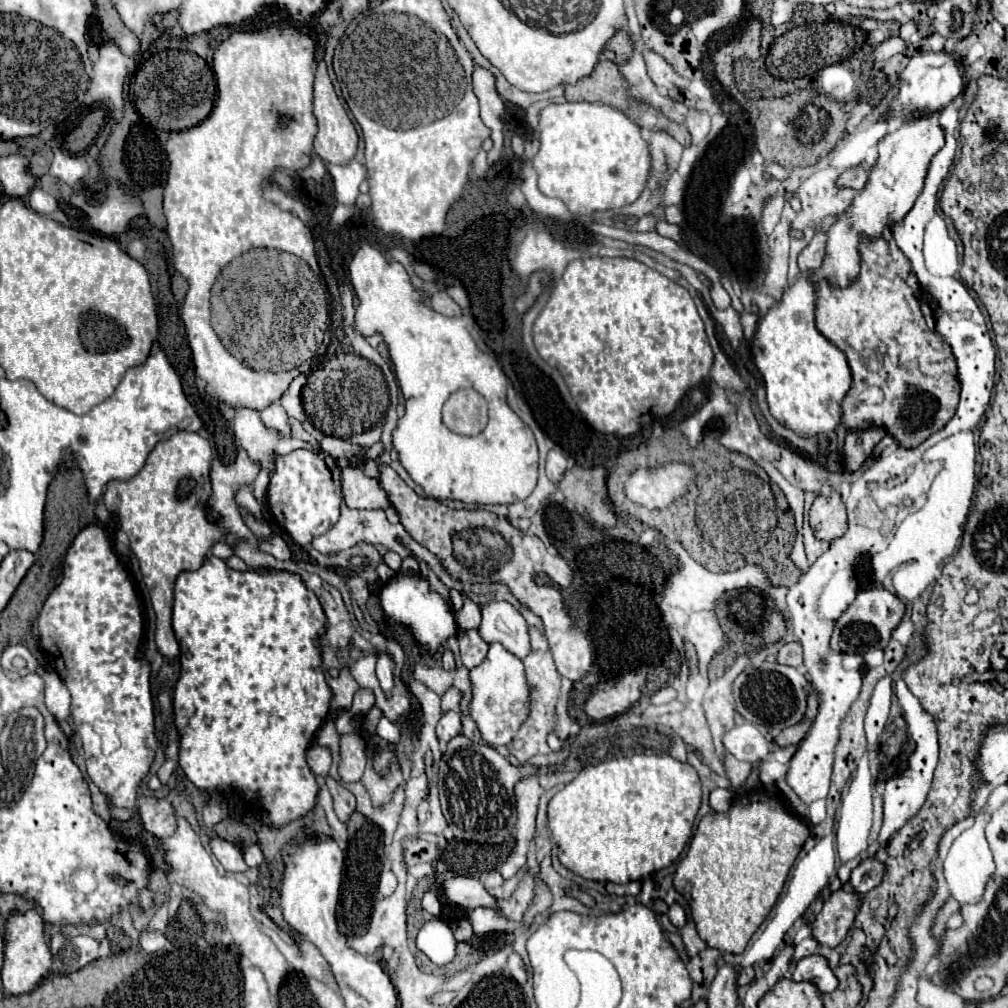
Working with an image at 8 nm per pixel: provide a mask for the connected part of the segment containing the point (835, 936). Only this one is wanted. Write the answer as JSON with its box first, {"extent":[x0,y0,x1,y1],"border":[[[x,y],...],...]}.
{"extent":[810,888,860,946],"border":[[[840,888],[832,892],[810,924],[812,938],[820,946],[838,946],[846,938],[852,926],[852,918],[856,918],[856,906],[860,906],[860,896],[852,894],[850,890]]]}

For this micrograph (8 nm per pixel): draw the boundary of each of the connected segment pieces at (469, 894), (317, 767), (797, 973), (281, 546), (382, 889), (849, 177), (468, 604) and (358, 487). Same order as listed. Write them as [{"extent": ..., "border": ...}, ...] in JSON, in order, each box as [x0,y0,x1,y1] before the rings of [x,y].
[{"extent":[438,876,496,910],"border":[[[454,876],[450,880],[438,880],[440,886],[440,898],[452,904],[458,904],[462,908],[476,908],[476,906],[488,906],[496,910],[496,900],[484,890],[484,886],[476,878],[466,876]]]},{"extent":[306,746,332,778],"border":[[[310,746],[308,752],[306,752],[306,760],[308,760],[314,774],[324,776],[324,778],[328,776],[328,768],[330,768],[330,762],[332,762],[328,750],[324,750],[320,746]]]},{"extent":[792,956,836,994],"border":[[[806,956],[800,962],[796,962],[792,980],[812,982],[820,994],[832,992],[836,988],[836,976],[832,974],[832,970],[828,970],[828,962],[822,956]]]},{"extent":[260,536,290,560],"border":[[[274,536],[268,542],[260,542],[260,550],[276,556],[278,560],[290,560],[290,548],[288,548],[288,544],[280,536]]]},{"extent":[378,872,396,896],"border":[[[382,872],[378,884],[379,895],[390,896],[396,890],[396,876],[394,872]]]},{"extent":[836,164,872,190],"border":[[[858,164],[856,168],[840,174],[840,178],[836,180],[836,186],[840,188],[854,188],[854,190],[862,190],[864,188],[864,182],[868,182],[868,176],[870,176],[870,170],[872,166],[868,164]]]},{"extent":[456,592,480,628],"border":[[[462,592],[464,596],[464,608],[456,612],[456,622],[466,628],[476,628],[480,626],[480,608]]]},{"extent":[342,462,390,510],"border":[[[356,462],[342,468],[342,492],[348,508],[386,510],[390,506],[384,490],[378,486],[378,480],[364,476],[364,472]]]}]

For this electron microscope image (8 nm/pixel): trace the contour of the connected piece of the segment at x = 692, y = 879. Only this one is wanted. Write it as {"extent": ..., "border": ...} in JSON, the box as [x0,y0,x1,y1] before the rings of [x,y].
{"extent":[674,790,810,954],"border":[[[764,790],[752,792],[736,800],[728,812],[710,812],[700,820],[686,856],[676,866],[674,888],[690,904],[698,936],[710,948],[730,954],[744,952],[750,936],[766,920],[772,906],[776,904],[788,872],[808,836],[810,826],[802,818],[792,814],[782,802],[768,796]]]}

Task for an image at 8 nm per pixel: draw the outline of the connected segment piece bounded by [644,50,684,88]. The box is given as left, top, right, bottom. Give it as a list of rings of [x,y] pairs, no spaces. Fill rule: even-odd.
[[[644,50],[644,58],[646,58],[648,74],[658,88],[682,88],[684,86],[684,80],[674,72],[674,68],[662,56],[650,50]]]

